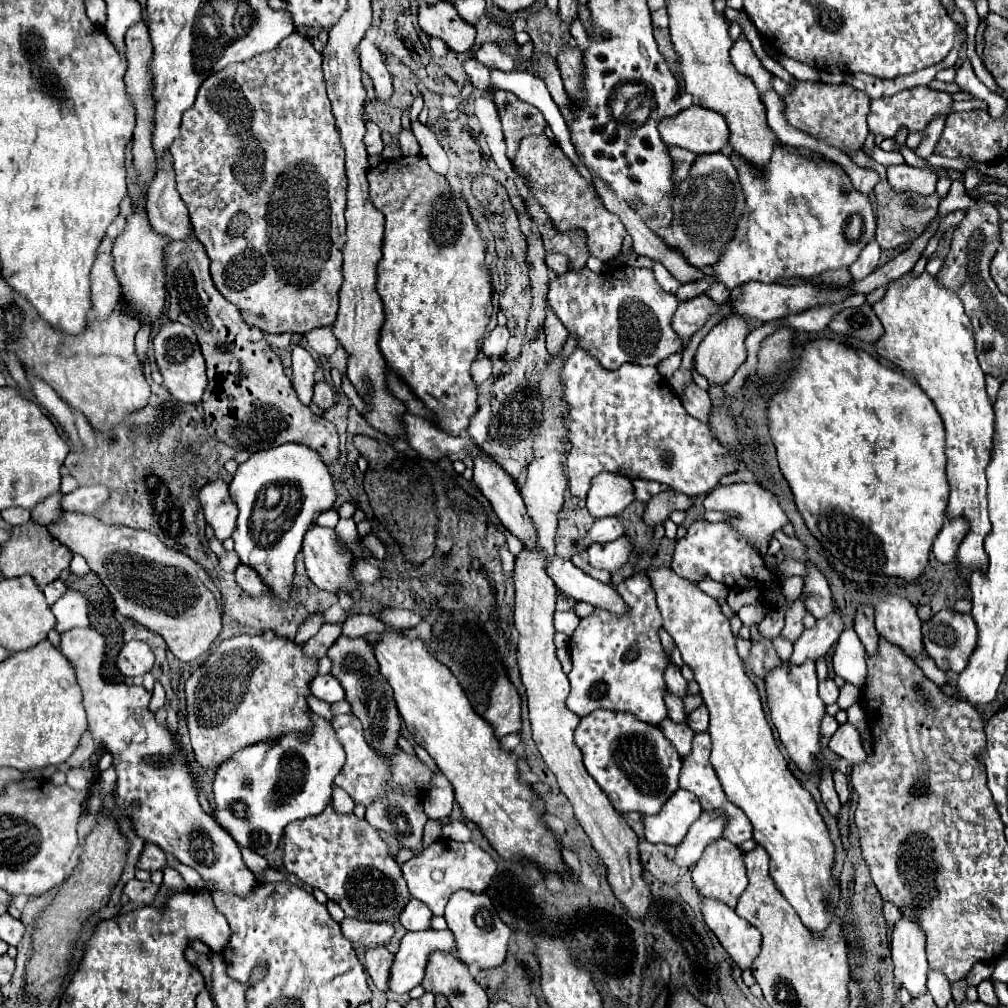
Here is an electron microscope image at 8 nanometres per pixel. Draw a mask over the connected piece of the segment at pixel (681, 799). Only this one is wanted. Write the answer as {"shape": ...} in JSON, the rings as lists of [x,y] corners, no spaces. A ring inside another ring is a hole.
{"shape":[[[678,788],[672,798],[654,816],[642,816],[644,836],[652,844],[672,844],[676,846],[688,832],[690,824],[702,814],[700,802],[692,792]]]}

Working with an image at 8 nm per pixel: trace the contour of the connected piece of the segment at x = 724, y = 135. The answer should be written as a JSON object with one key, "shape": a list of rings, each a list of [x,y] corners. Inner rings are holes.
{"shape":[[[692,106],[674,118],[664,118],[658,130],[668,146],[680,146],[694,154],[722,152],[728,146],[730,134],[726,118],[702,106]]]}

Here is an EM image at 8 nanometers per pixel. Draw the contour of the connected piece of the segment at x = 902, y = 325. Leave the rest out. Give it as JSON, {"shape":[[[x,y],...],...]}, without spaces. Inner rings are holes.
{"shape":[[[928,272],[918,278],[904,274],[890,282],[886,296],[874,304],[874,310],[884,326],[884,338],[876,342],[878,354],[910,374],[942,416],[948,456],[946,476],[950,484],[946,518],[960,518],[960,514],[964,514],[970,524],[956,556],[960,578],[966,580],[976,570],[988,570],[984,540],[992,526],[988,520],[986,466],[992,456],[992,440],[996,432],[992,400],[986,394],[986,374],[976,358],[972,324],[968,322],[960,298],[952,294],[952,290],[940,286]]]}

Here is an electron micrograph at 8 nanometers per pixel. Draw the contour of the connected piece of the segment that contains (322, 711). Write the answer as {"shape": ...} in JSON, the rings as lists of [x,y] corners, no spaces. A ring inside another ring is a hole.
{"shape":[[[308,694],[306,702],[308,702],[308,706],[310,706],[310,710],[312,710],[312,712],[320,714],[320,716],[322,716],[322,718],[326,718],[326,720],[332,720],[332,712],[330,712],[330,704],[326,704],[326,702],[318,700],[318,698],[314,698],[312,694]]]}

